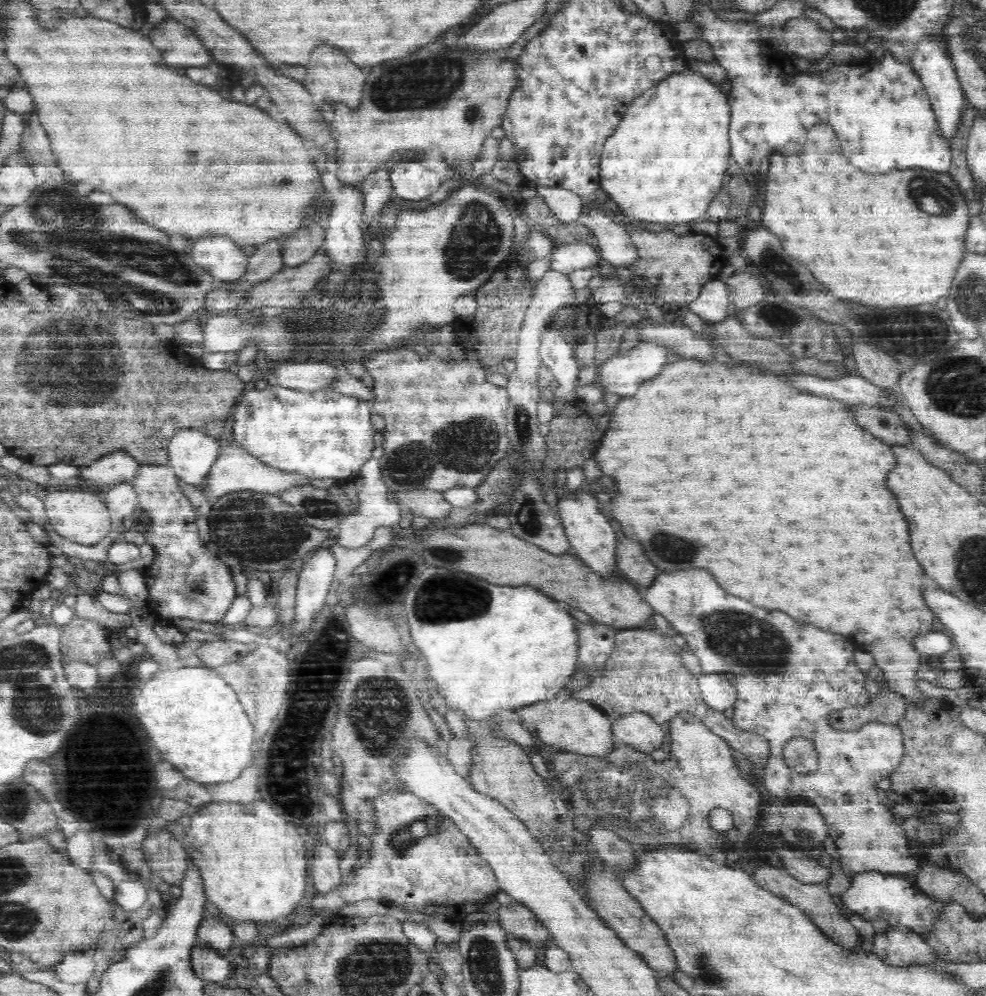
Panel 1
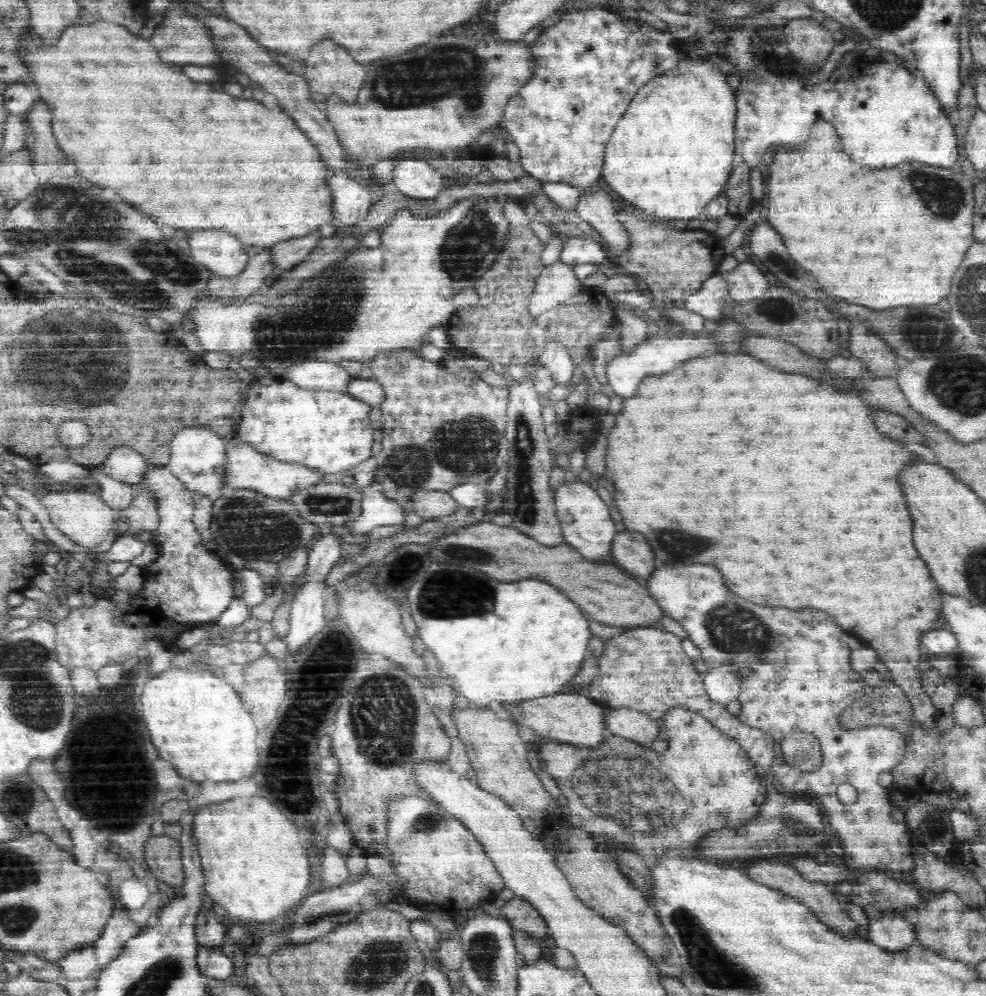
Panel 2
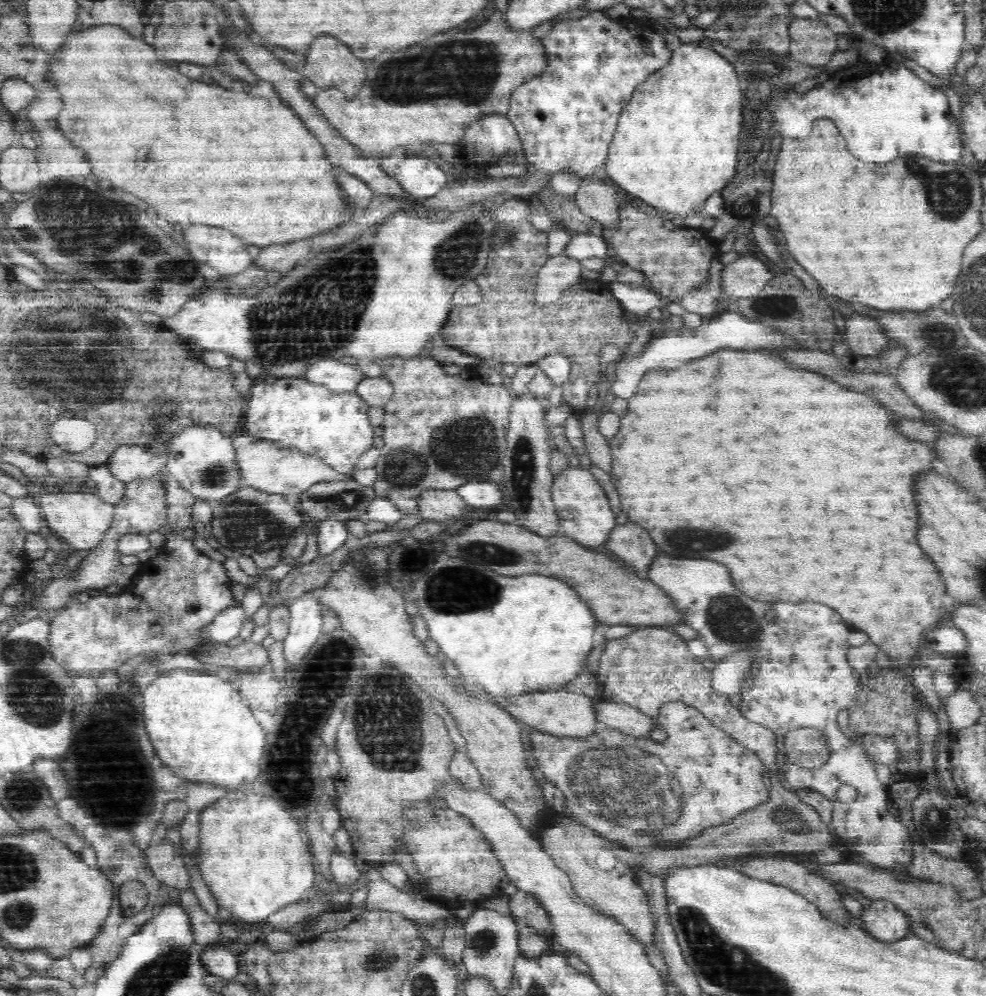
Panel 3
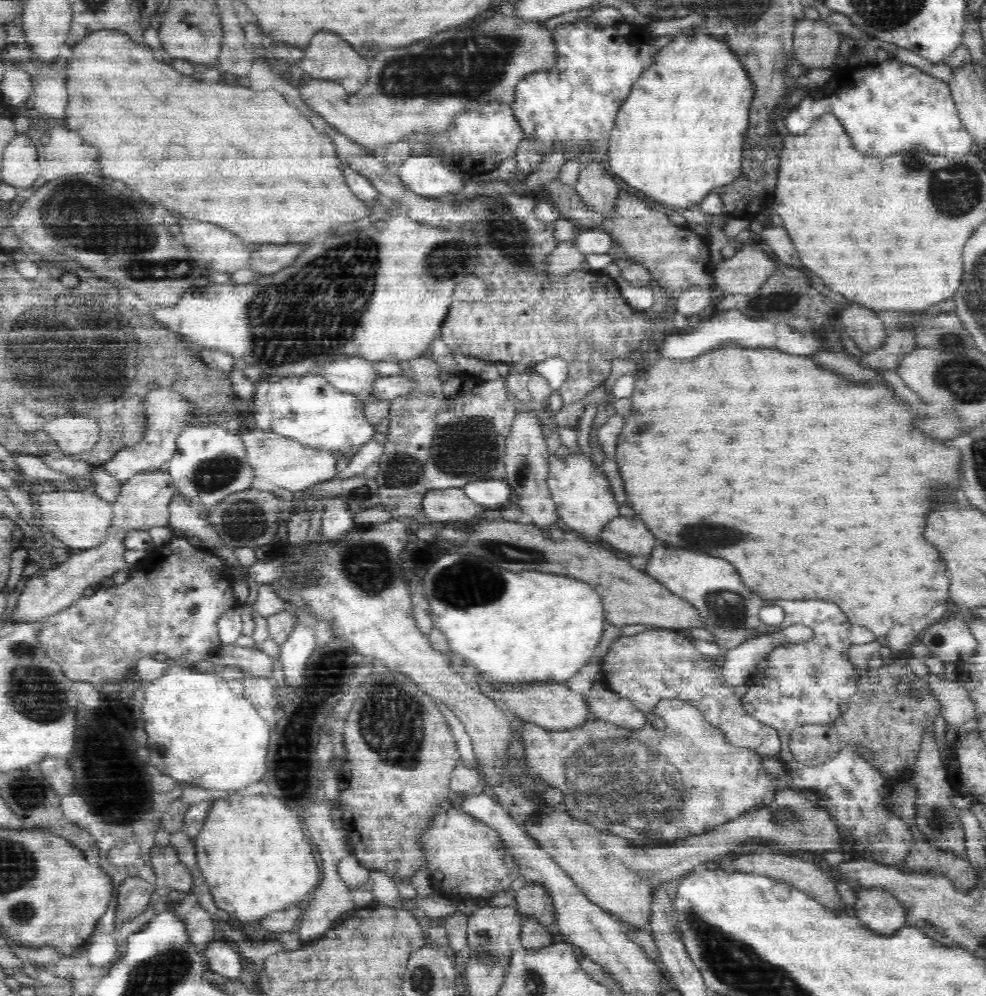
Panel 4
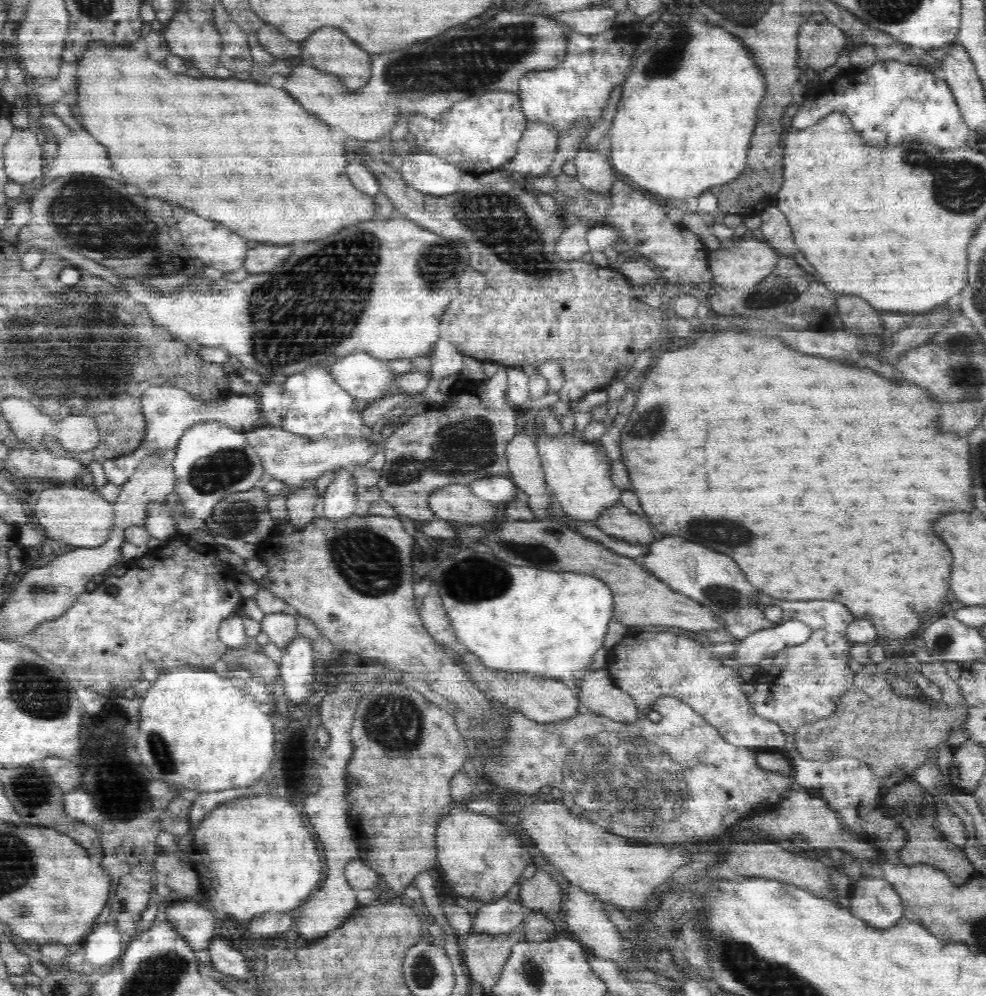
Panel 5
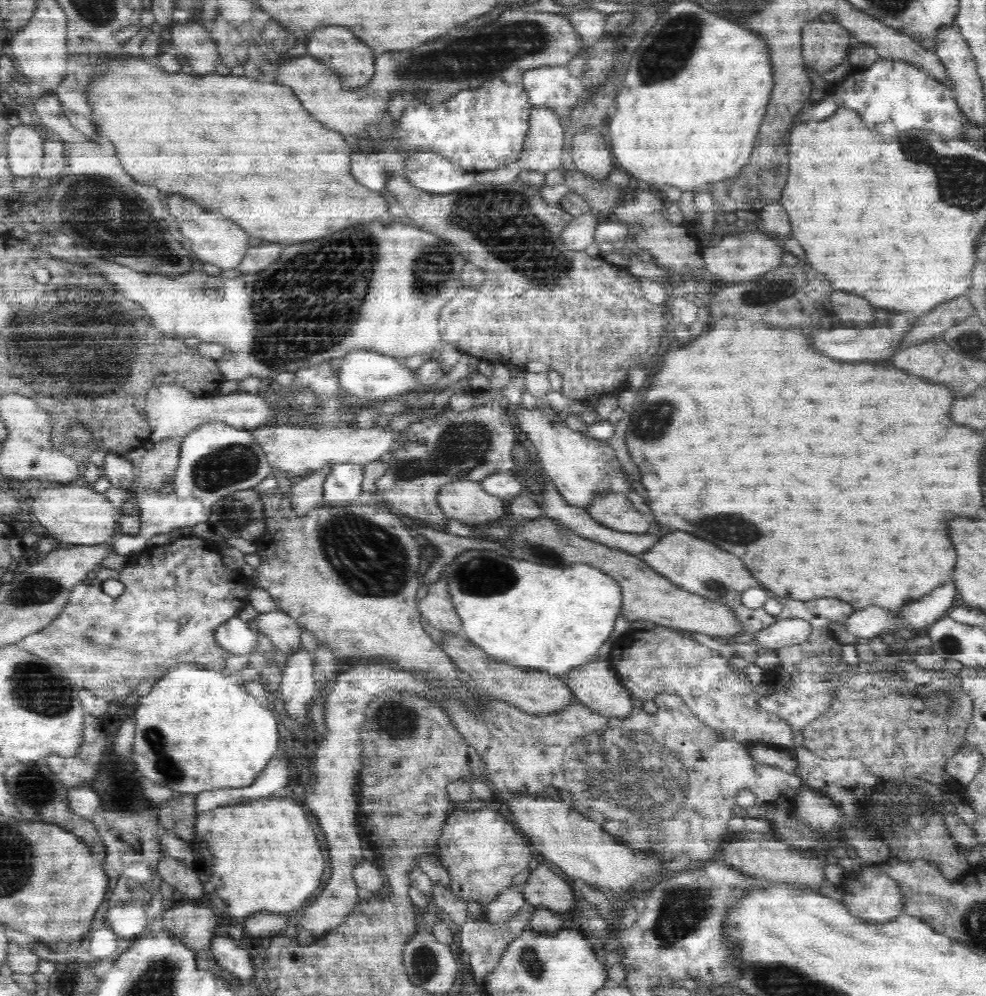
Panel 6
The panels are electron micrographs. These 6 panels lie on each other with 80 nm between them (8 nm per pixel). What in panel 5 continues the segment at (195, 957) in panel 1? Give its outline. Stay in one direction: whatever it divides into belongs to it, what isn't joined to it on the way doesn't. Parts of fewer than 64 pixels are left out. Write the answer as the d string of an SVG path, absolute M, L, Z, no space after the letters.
M218 938L210 942L208 950L211 956L210 963L216 971L232 975L238 980L249 979L247 958L241 948L236 948L230 941Z

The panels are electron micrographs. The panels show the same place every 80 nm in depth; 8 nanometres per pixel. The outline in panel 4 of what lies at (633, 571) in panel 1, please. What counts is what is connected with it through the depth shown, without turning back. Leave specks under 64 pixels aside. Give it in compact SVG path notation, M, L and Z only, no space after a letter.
M616 516L602 528L599 543L629 554L641 567L652 554L656 537L644 526L644 522L633 517Z

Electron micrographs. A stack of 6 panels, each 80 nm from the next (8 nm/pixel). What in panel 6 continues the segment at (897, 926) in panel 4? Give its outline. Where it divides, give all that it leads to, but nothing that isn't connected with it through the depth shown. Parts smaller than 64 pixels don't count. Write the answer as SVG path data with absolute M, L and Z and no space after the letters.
M864 863L862 872L850 872L850 878L854 880L850 880L844 888L844 904L853 916L868 923L886 923L904 913L906 896L901 893L897 881L884 874L879 865Z

